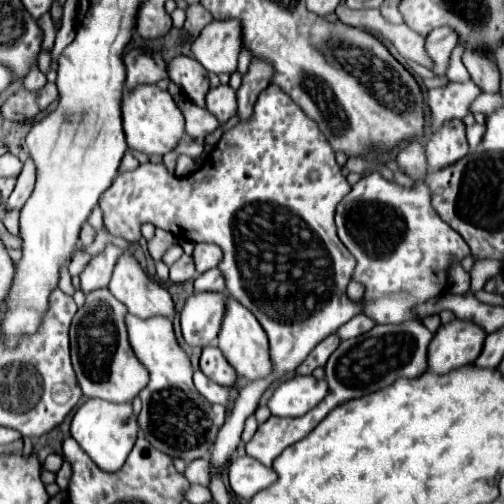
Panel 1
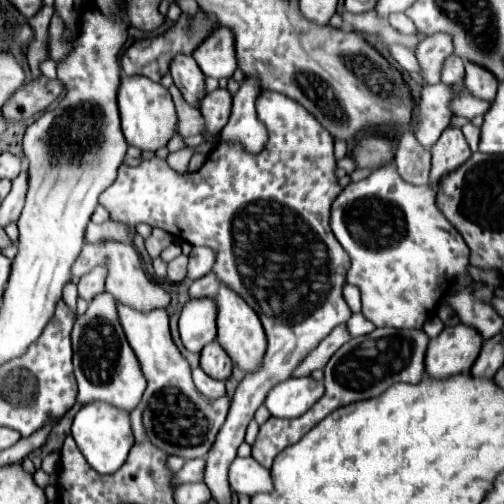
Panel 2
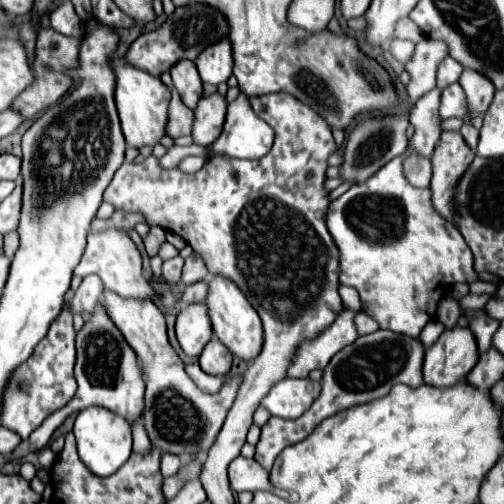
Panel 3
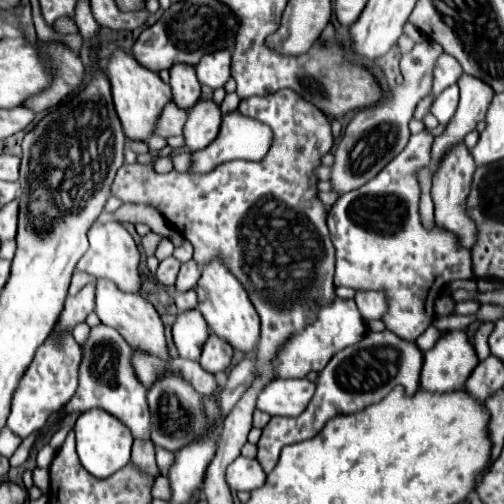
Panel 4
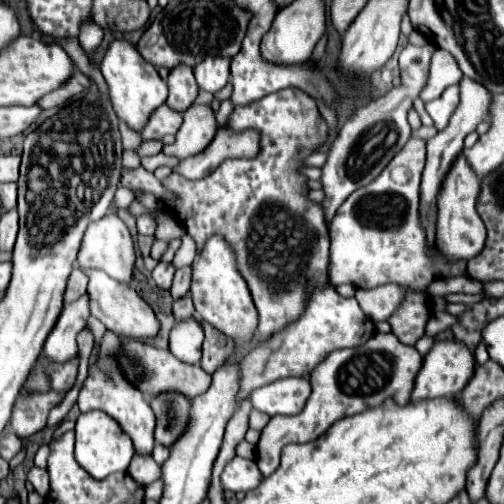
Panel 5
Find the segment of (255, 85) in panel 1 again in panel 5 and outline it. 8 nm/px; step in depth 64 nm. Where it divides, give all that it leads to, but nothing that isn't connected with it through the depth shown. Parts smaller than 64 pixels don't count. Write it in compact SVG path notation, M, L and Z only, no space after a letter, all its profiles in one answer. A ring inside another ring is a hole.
M222 126L204 152L182 160L174 172L188 180L196 180L214 172L228 158L256 158L258 154L260 132L252 132L252 128L248 128L248 132L232 132L232 128Z

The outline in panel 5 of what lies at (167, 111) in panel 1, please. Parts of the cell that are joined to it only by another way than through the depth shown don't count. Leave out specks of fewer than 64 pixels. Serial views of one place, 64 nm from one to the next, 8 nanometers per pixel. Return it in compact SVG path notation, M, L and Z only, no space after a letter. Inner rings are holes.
M114 40L110 44L100 70L106 78L108 92L110 92L118 118L124 120L134 132L140 132L140 128L144 128L144 124L148 122L148 116L152 116L152 112L166 102L166 98L168 98L166 82L158 76L156 68L152 64L148 64L138 54L138 50L132 44L128 44L126 40Z

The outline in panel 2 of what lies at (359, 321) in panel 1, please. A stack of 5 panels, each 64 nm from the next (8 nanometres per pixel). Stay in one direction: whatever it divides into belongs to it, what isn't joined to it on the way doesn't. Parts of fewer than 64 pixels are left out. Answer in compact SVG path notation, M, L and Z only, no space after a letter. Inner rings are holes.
M352 314L352 318L346 322L348 324L348 332L350 336L362 336L368 334L374 326L370 320L366 320L362 314Z

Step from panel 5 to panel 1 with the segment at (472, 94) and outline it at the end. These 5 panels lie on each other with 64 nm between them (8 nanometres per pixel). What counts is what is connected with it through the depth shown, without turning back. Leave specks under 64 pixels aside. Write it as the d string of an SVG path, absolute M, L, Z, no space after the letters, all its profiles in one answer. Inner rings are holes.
M464 52L462 62L468 68L472 80L484 92L498 92L498 88L500 88L500 70L494 64L494 60L488 60L488 56L476 56L476 52Z

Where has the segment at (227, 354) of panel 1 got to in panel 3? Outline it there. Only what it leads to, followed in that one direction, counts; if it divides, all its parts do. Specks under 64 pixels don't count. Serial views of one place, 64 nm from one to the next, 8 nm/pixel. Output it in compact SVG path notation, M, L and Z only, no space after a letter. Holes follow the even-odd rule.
M210 276L208 284L210 284L210 290L208 290L208 296L204 302L210 312L214 334L232 352L232 356L240 358L242 362L252 362L260 354L260 348L264 342L262 322L260 322L256 310L250 306L246 296L240 292L240 288L232 280L226 280L222 276Z

